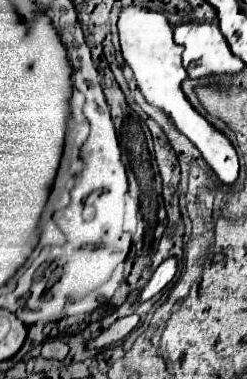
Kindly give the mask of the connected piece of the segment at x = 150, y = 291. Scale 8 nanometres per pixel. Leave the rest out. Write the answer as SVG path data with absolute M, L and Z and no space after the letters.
M168 257L152 275L152 279L146 283L146 287L142 289L142 297L138 297L138 301L146 301L150 297L154 297L156 293L160 293L170 281L172 277L176 275L176 269L178 269L178 261L176 257Z

